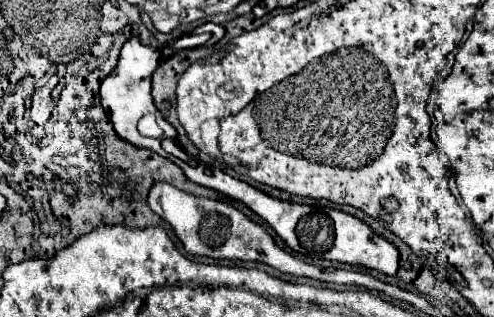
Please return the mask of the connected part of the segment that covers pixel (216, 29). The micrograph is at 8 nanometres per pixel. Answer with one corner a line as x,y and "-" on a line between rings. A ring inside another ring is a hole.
207,22
207,24
199,26
199,28
195,28
195,34
203,34
203,32
209,32
209,34
211,34
211,38
207,40
207,44
205,44
205,46
213,46
215,42
219,42
219,40
224,37
225,28
223,28
221,24
213,24
213,22

